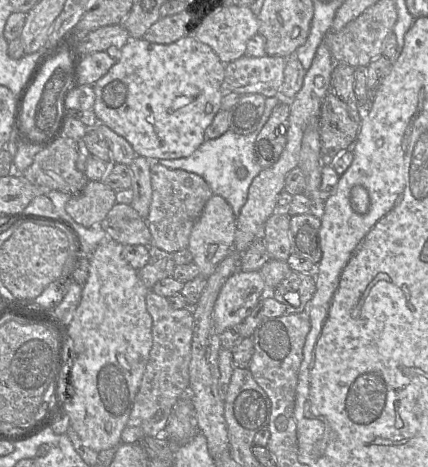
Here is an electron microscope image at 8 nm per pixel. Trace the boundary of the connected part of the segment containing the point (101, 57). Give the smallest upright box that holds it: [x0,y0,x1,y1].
[78,46,121,86]

